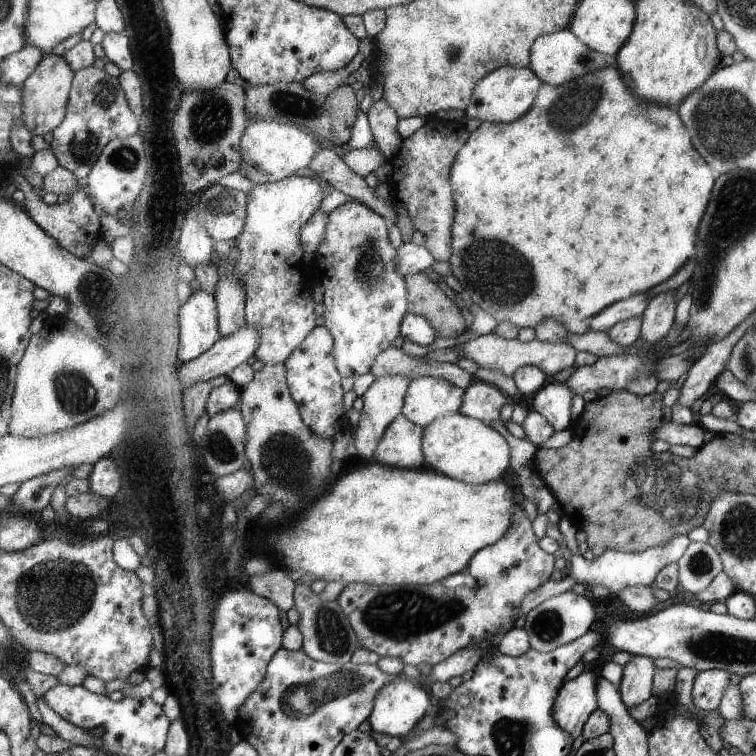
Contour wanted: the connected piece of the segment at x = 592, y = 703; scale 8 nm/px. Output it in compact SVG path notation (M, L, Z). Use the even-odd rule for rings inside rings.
M584 669L579 676L566 682L554 706L554 722L576 738L583 731L589 716L598 709L597 685L600 676Z

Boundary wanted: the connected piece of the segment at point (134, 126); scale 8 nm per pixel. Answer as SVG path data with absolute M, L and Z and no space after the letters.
M94 65L87 66L74 73L66 114L64 120L53 130L50 148L59 165L70 170L84 183L110 141L135 135L140 128L140 118L133 113L129 102L126 102L121 79Z

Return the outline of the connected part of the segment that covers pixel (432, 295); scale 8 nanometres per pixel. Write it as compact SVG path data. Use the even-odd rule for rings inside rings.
M420 272L405 276L409 291L409 313L429 319L440 338L458 338L464 334L466 324L459 306L440 289L433 275Z

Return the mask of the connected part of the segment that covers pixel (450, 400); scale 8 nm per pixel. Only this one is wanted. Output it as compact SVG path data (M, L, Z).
M417 376L409 382L402 414L422 428L435 418L456 413L466 390L436 376Z

